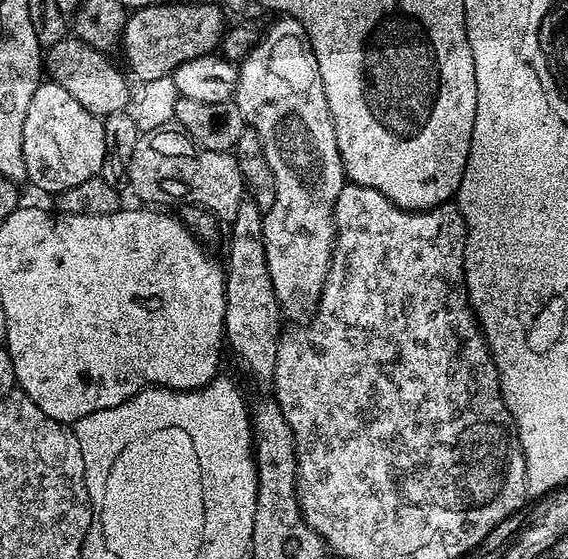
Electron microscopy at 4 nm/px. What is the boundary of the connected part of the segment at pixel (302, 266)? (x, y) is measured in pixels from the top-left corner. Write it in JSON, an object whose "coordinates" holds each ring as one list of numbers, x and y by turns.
{"coordinates":[[281,18,260,39,238,64,238,84,234,87,232,103,238,107,240,114,246,119,247,125,256,133,262,143,262,156,268,162,274,179,274,202,262,217,262,241,264,242,264,258,268,262,268,274,272,280,274,293,279,305,290,312,300,312,306,302,315,301,322,293,322,286,330,269,330,259,334,249,334,207,342,185,347,183,346,172,342,169,340,150,336,146,336,130,332,126,332,110,328,110,328,94,324,94,324,82,320,78,320,66,316,62,316,54,312,50,312,42,308,42,308,34,298,20]]}

